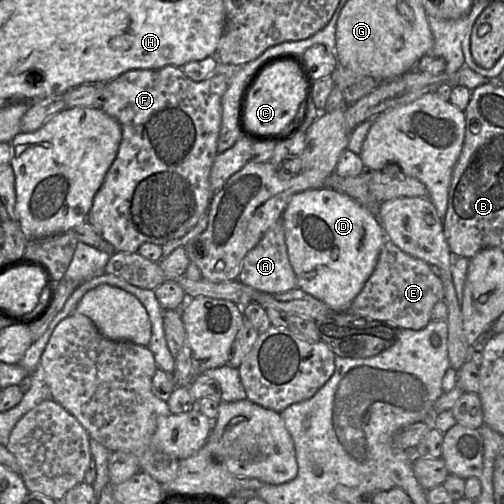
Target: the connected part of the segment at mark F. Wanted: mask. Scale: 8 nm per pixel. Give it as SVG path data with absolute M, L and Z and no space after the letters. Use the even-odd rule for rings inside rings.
M164 66L160 69L132 69L115 79L106 82L103 87L103 103L101 110L115 118L122 130L122 139L115 160L105 175L105 179L94 196L87 222L117 252L135 253L143 243L164 245L172 240L183 237L199 221L208 208L213 196L209 183L211 167L217 156L217 141L222 120L222 96L228 88L229 77L226 74L212 74L202 81L193 81L185 75L181 67Z

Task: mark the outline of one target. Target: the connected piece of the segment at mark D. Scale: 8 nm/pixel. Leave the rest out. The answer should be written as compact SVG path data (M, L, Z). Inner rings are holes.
M322 187L294 194L282 214L282 222L287 253L297 278L297 287L324 302L333 312L346 313L372 275L387 240L378 217L350 196Z

